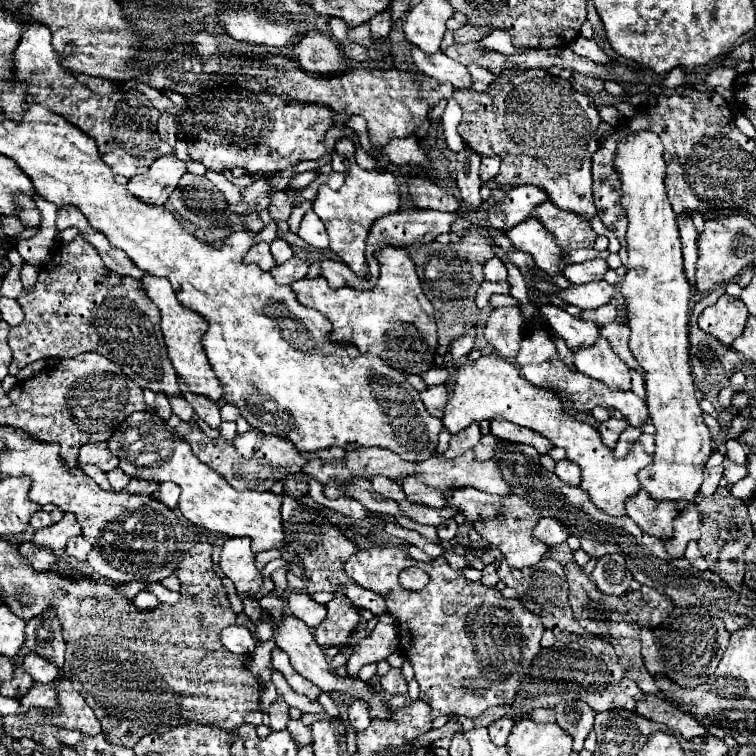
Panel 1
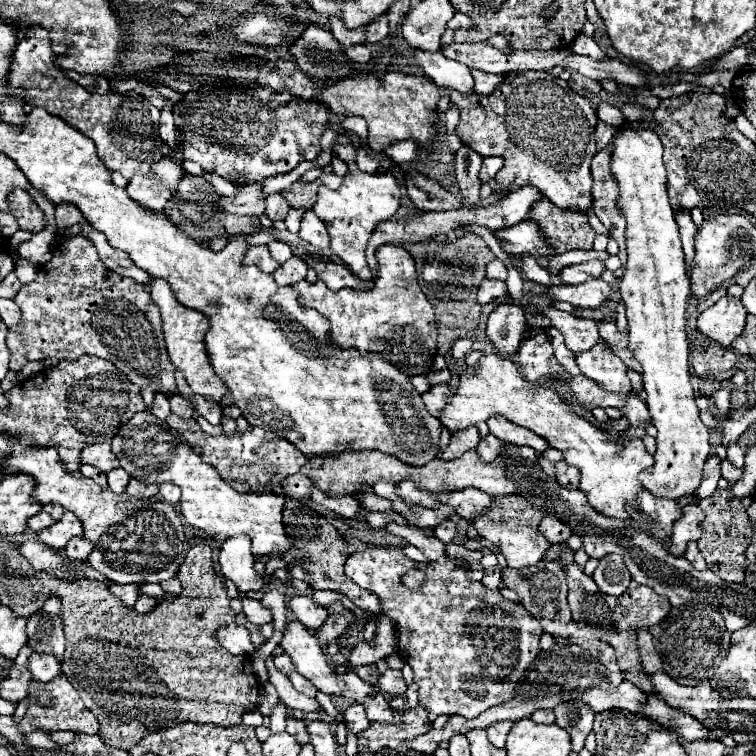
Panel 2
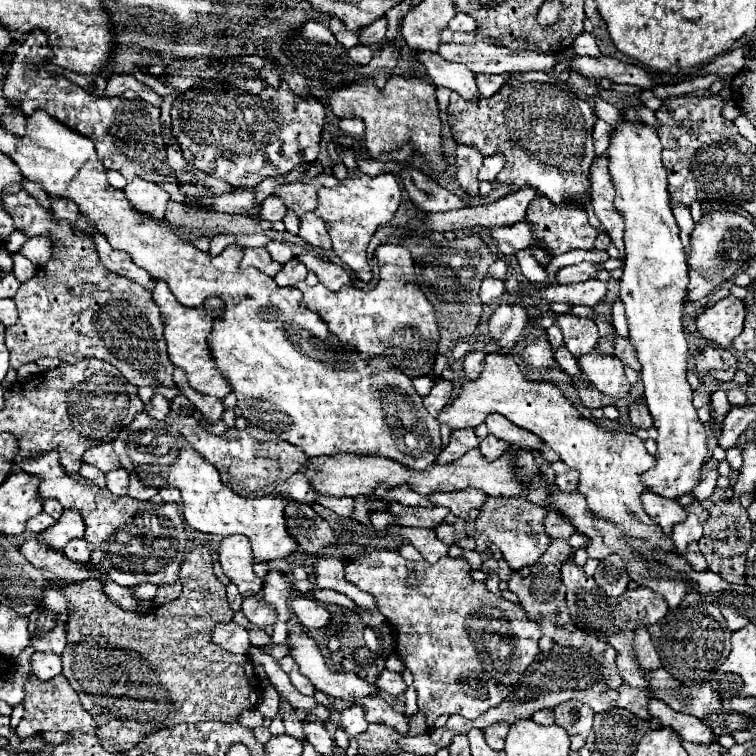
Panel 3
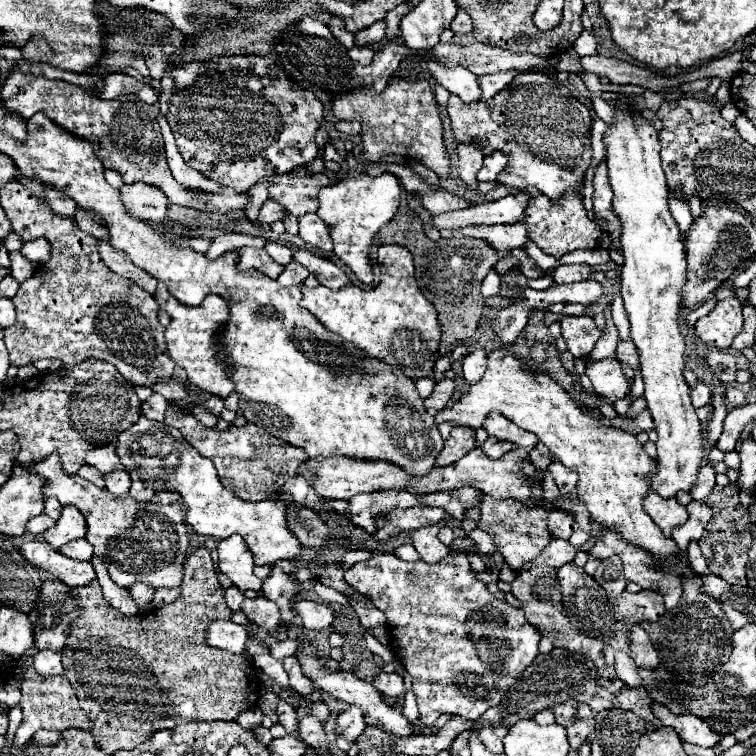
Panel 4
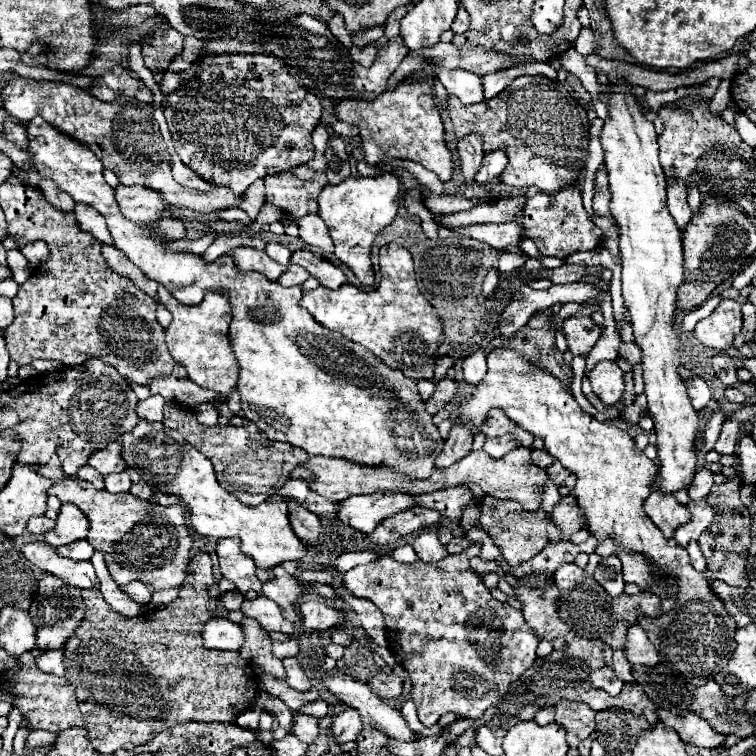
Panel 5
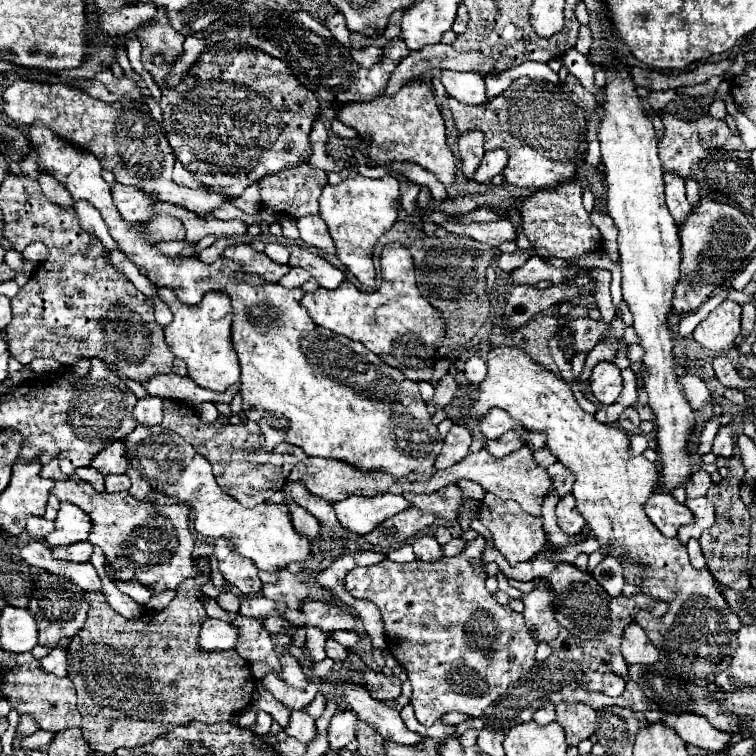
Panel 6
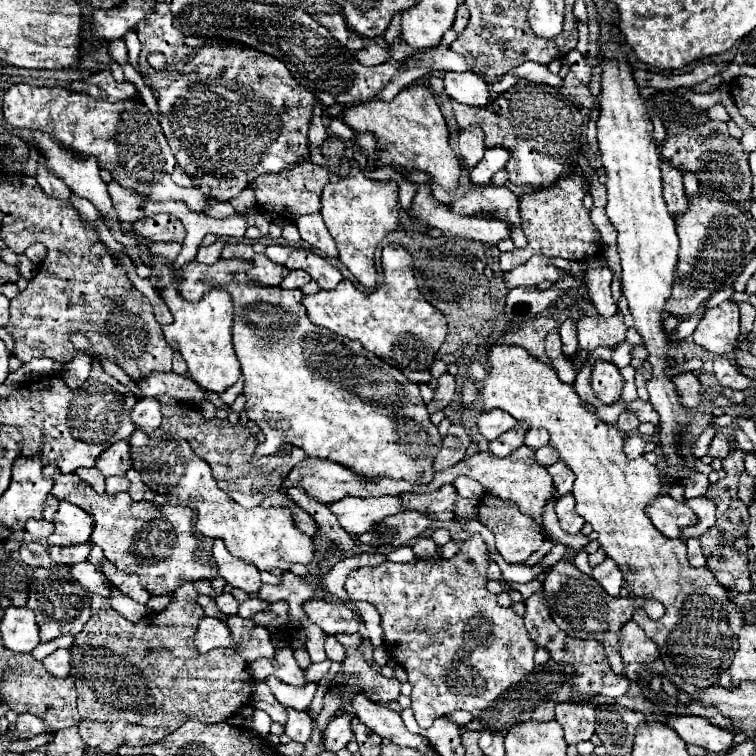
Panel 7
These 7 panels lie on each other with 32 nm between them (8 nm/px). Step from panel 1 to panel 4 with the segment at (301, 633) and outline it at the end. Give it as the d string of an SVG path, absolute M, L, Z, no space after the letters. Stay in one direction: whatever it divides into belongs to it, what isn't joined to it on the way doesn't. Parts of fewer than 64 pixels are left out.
M304 644L304 648L300 646L300 652L296 654L300 666L302 666L302 672L314 682L316 688L324 690L324 692L330 692L334 698L342 700L342 702L348 702L348 704L354 704L358 706L362 712L364 712L364 722L370 724L370 726L378 726L378 728L384 728L388 734L396 736L396 738L406 738L406 736L412 736L412 728L408 724L408 720L398 712L394 710L390 704L386 704L386 700L382 698L382 694L370 684L370 682L364 682L364 680L358 680L352 672L342 672L342 670L336 670L336 672L330 672L324 668L324 658L320 658L318 650L310 644Z

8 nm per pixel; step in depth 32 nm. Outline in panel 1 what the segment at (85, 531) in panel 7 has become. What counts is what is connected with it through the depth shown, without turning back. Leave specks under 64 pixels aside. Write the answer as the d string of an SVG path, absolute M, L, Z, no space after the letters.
M66 512L60 522L34 532L34 544L56 552L56 550L62 550L72 536L80 536L80 534L82 534L82 530L80 530L76 516Z

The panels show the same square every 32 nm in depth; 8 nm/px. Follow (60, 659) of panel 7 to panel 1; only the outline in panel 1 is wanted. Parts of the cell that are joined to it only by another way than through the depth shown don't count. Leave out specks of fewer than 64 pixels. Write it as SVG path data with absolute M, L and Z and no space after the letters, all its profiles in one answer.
M32 652L32 654L28 654L28 656L24 658L22 668L32 676L32 680L42 682L42 684L52 682L52 680L58 678L58 674L60 674L60 670L52 664L52 660L42 658L42 656L38 656L36 652Z

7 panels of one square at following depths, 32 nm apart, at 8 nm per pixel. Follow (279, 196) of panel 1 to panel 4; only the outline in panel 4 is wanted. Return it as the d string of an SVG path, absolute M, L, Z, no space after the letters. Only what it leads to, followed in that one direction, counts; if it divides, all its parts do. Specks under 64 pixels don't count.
M266 200L264 206L262 206L262 210L260 210L260 216L258 216L256 224L258 226L262 226L262 224L272 224L272 222L276 222L276 220L282 220L284 216L286 216L286 210L284 210L278 202Z

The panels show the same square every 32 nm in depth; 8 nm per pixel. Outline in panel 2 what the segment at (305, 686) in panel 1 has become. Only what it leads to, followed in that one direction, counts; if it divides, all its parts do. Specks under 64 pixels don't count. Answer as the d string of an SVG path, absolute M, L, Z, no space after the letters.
M286 656L284 674L288 674L290 682L294 684L294 688L296 688L298 692L302 692L302 694L306 694L306 696L310 696L310 698L314 698L314 696L316 696L316 692L318 692L318 690L312 686L312 682L310 682L310 680L306 680L304 676L300 676L300 674L296 672L296 666L292 664L292 660L288 660L288 656Z

